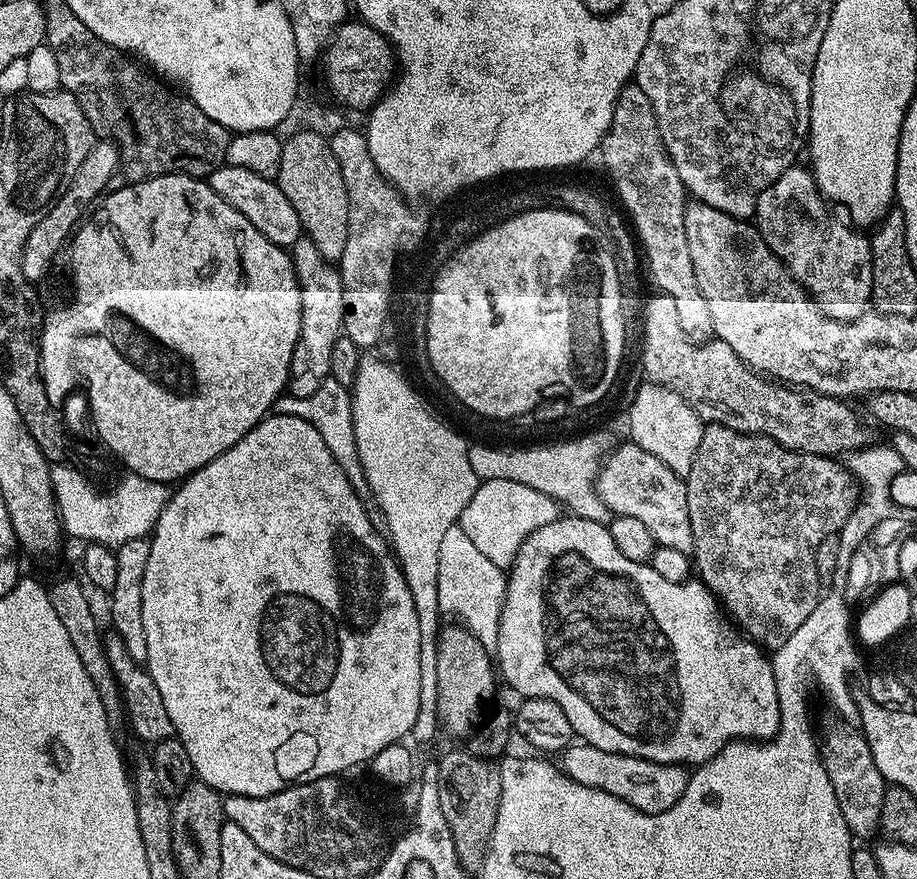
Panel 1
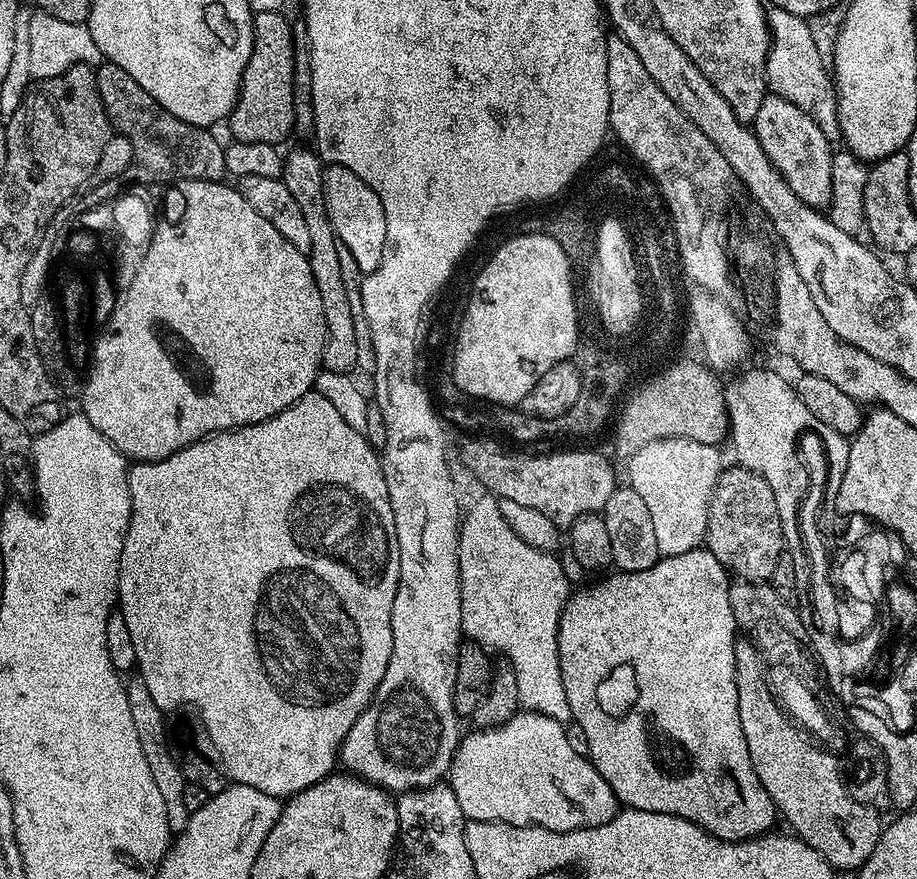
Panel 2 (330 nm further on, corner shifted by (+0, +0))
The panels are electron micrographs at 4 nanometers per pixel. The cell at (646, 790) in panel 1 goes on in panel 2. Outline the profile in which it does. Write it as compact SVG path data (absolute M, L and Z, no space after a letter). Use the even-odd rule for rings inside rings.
M517 710L497 728L461 735L446 780L458 798L458 806L462 806L465 821L499 820L519 828L535 826L555 832L610 822L618 811L614 790L591 759L569 745L566 732L561 721L546 714Z

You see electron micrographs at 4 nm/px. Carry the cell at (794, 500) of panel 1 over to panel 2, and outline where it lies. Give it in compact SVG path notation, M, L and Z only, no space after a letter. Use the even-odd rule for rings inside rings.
M741 466L733 467L725 467L716 484L704 535L706 546L725 568L735 575L737 572L741 581L768 582L780 564L780 555L786 552L779 506L774 490L759 474Z

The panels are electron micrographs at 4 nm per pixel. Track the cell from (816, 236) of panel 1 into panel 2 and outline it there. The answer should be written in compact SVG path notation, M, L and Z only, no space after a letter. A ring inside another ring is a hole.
M765 95L754 121L754 131L762 150L782 174L782 178L798 194L798 198L811 208L824 210L832 201L831 160L833 145L819 129L818 122L782 96Z

